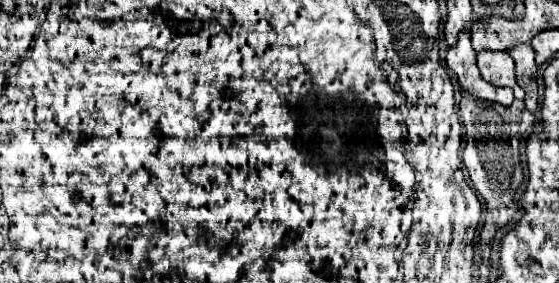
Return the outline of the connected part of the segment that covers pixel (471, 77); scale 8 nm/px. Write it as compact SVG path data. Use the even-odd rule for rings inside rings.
M464 28L458 34L456 46L450 46L446 52L446 64L448 68L458 76L458 82L462 90L470 92L478 100L486 102L498 102L504 106L510 106L514 102L512 88L498 88L494 84L488 84L482 80L478 66L476 66L476 52L470 42L470 30Z

